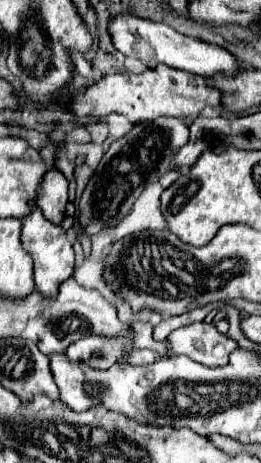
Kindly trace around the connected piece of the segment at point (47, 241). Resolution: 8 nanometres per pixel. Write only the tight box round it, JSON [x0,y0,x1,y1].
[21,207,73,297]

